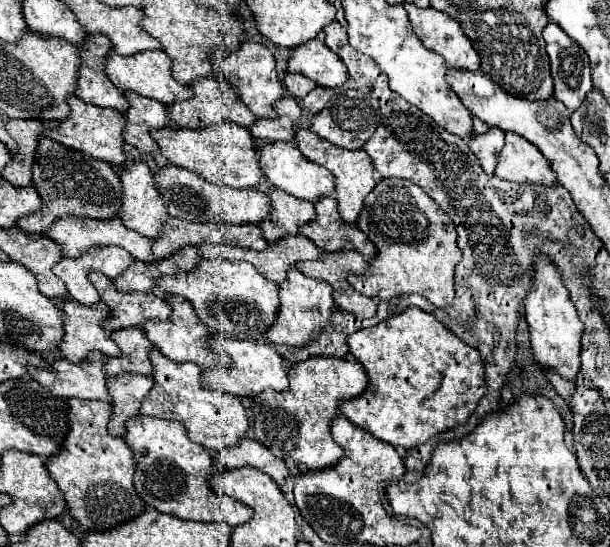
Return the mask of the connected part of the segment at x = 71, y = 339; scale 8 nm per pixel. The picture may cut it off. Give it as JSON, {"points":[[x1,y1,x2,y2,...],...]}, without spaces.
{"points":[[64,298,56,306,64,314,64,336,58,350,66,360,80,362,92,350,98,350,104,356,120,356,118,346,100,326,100,322,110,314,106,304,84,306,76,300]]}

